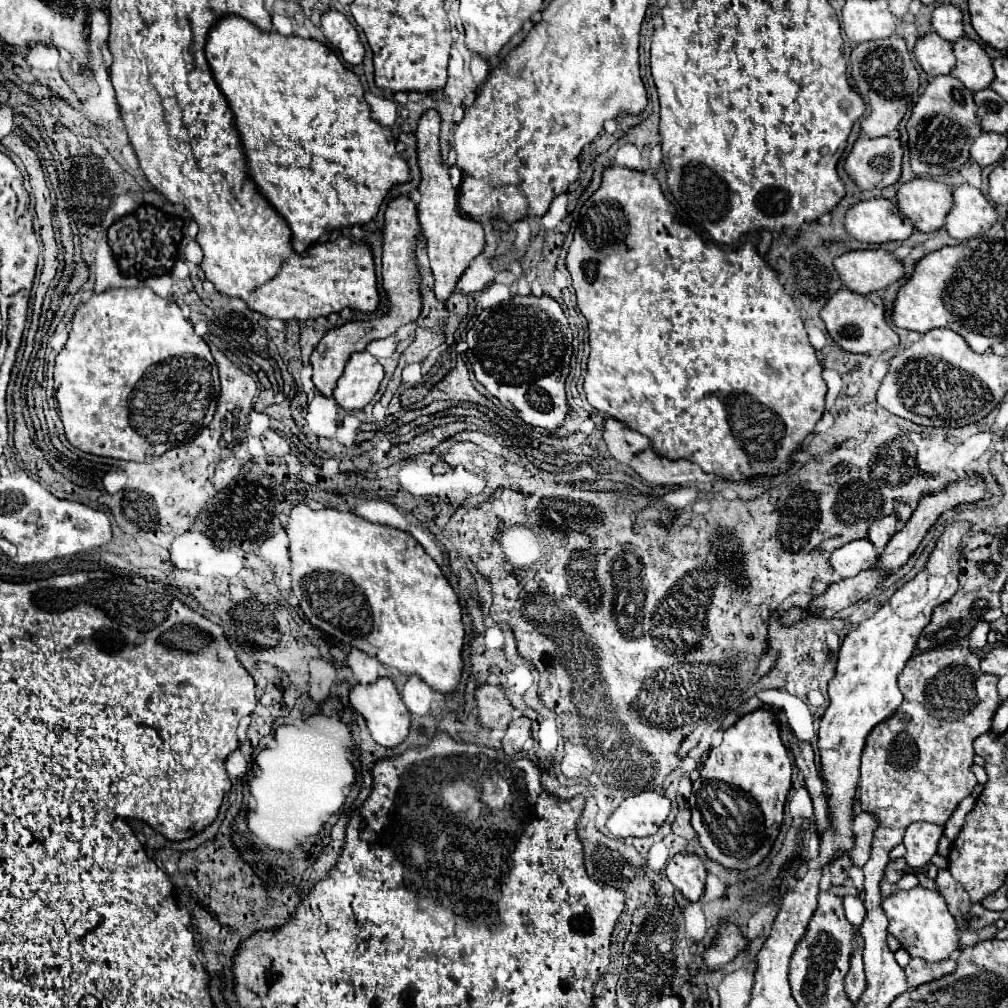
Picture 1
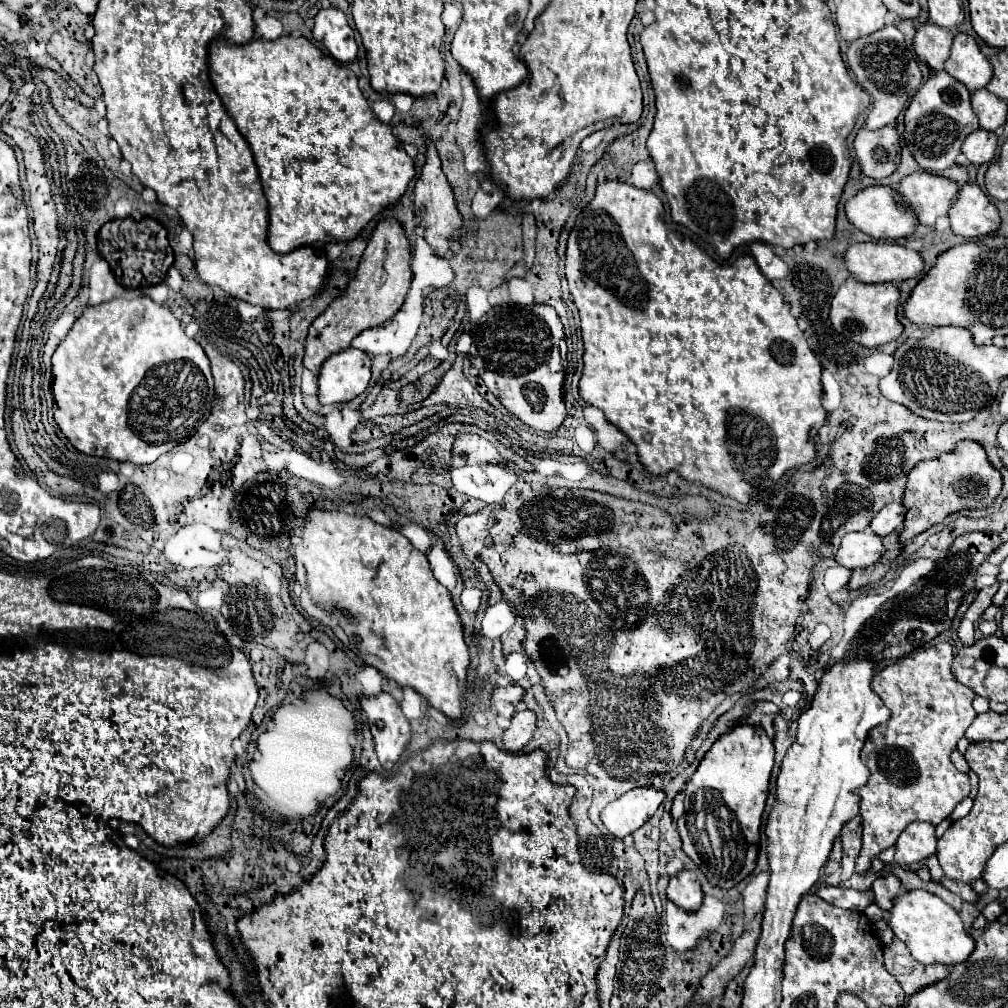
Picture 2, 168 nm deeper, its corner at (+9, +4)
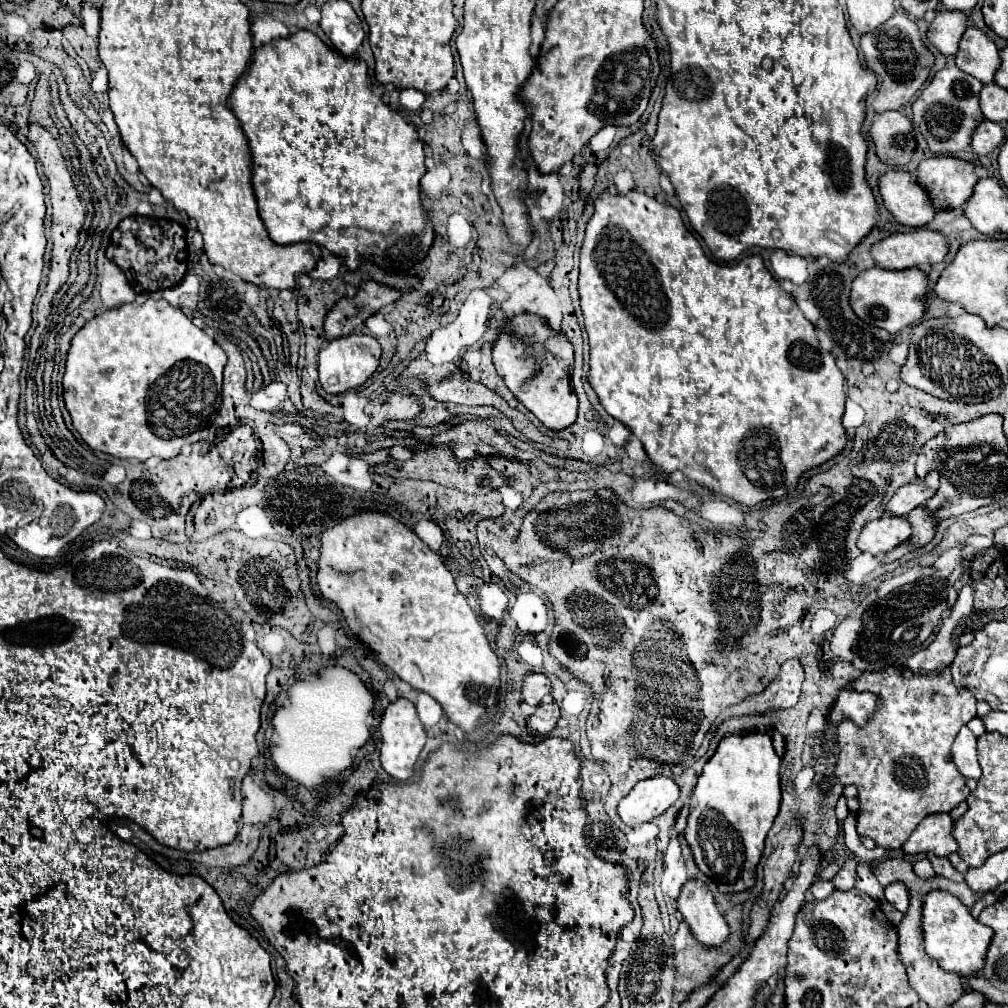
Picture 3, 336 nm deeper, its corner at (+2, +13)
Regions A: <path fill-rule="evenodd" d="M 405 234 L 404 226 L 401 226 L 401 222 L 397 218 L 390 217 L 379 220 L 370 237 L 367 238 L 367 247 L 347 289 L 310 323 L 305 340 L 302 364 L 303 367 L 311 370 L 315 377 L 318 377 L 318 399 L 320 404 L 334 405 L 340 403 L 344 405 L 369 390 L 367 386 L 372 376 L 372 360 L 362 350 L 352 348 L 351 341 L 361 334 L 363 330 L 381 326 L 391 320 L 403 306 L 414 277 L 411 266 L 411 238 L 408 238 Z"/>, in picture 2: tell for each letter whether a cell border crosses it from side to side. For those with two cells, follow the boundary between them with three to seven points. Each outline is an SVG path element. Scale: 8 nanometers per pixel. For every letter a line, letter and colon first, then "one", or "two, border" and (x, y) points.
A: two, border (350, 347), (333, 353), (320, 366), (318, 376)

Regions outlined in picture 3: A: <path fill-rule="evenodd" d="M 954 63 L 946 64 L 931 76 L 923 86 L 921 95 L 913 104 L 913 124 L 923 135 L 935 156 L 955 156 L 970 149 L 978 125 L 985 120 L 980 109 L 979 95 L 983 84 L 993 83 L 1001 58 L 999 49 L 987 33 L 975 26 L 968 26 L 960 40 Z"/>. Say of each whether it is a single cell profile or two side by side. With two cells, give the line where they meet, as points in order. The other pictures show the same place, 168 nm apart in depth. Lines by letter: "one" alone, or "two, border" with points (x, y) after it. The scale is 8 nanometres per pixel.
A: two, border (954, 62), (959, 68), (983, 83)

